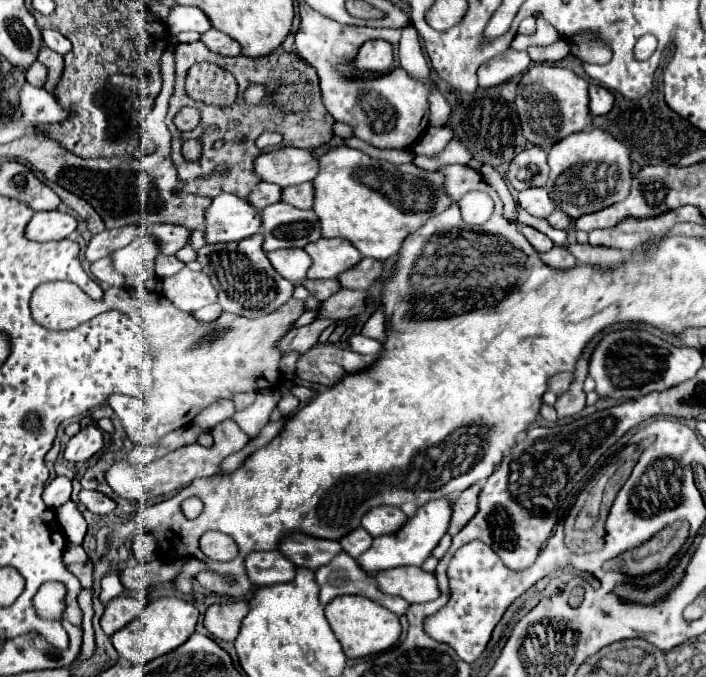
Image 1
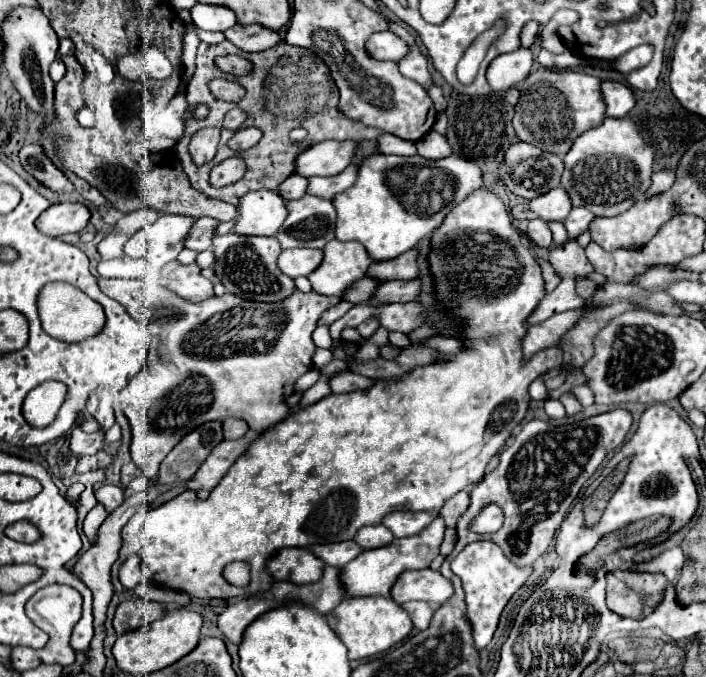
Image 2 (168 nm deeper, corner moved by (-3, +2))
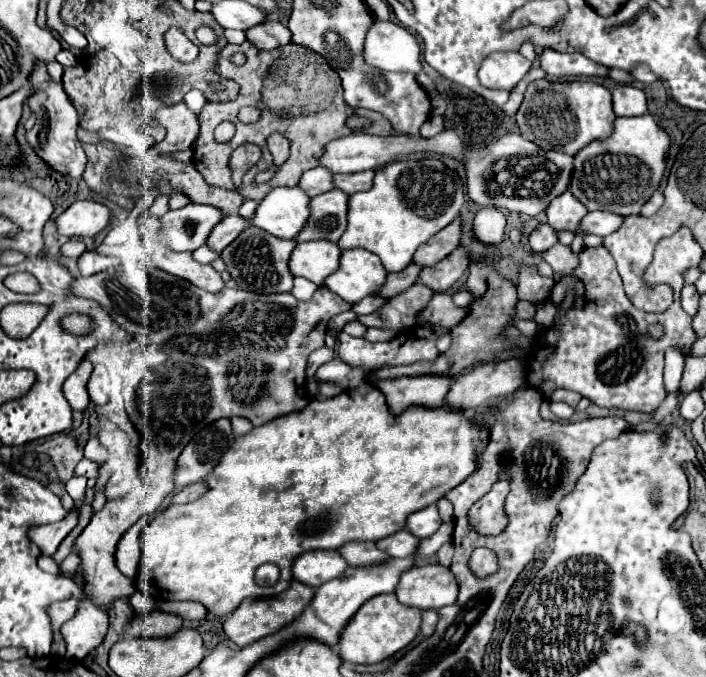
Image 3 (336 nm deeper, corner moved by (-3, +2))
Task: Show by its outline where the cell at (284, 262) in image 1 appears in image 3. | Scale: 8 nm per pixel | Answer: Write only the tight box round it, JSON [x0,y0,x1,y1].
[288,241,340,285]

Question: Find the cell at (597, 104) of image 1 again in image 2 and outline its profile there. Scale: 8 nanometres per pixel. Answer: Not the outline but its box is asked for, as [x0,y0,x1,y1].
[602,81,636,117]

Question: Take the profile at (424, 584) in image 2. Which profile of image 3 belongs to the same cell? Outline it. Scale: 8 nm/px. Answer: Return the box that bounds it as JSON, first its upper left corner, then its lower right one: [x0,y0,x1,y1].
[396,565,458,609]

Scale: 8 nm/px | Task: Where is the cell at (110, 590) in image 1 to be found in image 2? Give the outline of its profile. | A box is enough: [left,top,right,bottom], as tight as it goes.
[120,555,142,589]

